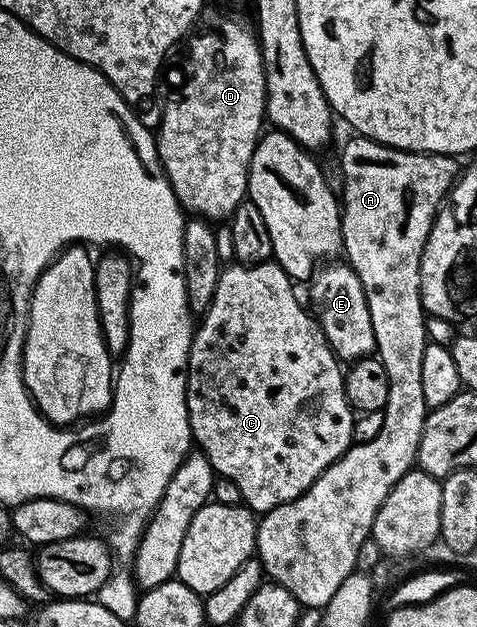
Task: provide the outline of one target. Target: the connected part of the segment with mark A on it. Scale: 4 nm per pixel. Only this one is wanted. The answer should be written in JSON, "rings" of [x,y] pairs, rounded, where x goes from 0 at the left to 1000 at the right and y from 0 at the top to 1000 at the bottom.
{"rings":[[[734,219],[725,230],[717,234],[717,305],[713,298],[713,335],[717,338],[717,400],[721,402],[723,418],[734,421],[734,427],[746,435],[746,442],[755,442],[755,455],[763,461],[763,474],[771,480],[771,506],[780,506],[780,531],[788,531],[788,569],[805,582],[805,590],[813,595],[813,640],[809,648],[801,651],[805,659],[805,678],[797,683],[797,691],[788,691],[788,697],[780,697],[780,703],[763,703],[761,707],[742,707],[732,713],[711,732],[700,737],[694,745],[686,745],[681,751],[669,758],[667,764],[639,786],[625,789],[612,799],[591,802],[583,809],[572,809],[568,815],[556,817],[539,829],[541,858],[537,861],[537,890],[549,896],[551,912],[572,928],[583,930],[604,943],[631,963],[635,970],[665,968],[677,971],[683,968],[704,939],[713,938],[713,930],[721,927],[732,915],[746,911],[751,896],[746,895],[746,882],[755,876],[755,869],[763,869],[767,860],[778,858],[784,844],[784,826],[797,812],[797,805],[805,805],[805,793],[813,793],[813,786],[822,780],[822,774],[830,774],[830,767],[839,767],[839,761],[847,761],[847,754],[855,754],[876,737],[876,718],[881,716],[881,697],[889,691],[889,678],[893,676],[893,663],[897,651],[889,640],[889,557],[897,545],[893,536],[893,494],[885,491],[885,469],[881,467],[881,423],[885,421],[885,399],[897,384],[897,372],[910,357],[910,348],[918,344],[918,332],[935,322],[935,314],[943,308],[964,278],[964,260],[950,247],[897,247],[874,241],[841,241],[828,234],[807,234],[805,230],[788,226],[784,222],[765,219]]]}

